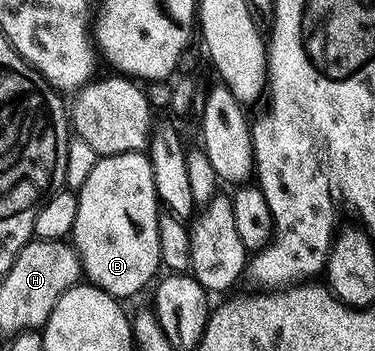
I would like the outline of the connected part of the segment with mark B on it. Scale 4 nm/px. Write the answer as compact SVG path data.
M123 152L97 159L86 182L77 191L76 205L78 214L74 218L70 240L80 256L83 275L97 288L116 299L126 300L126 297L140 291L161 267L158 224L162 212L149 155L144 152Z

